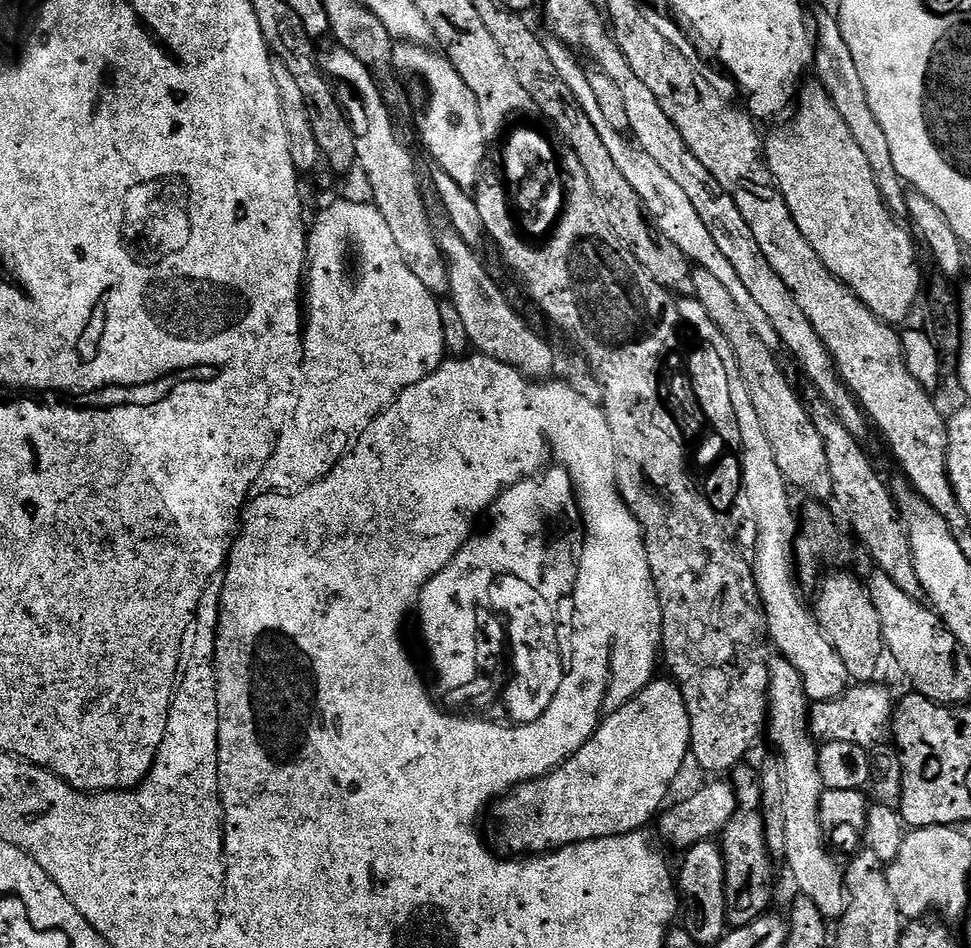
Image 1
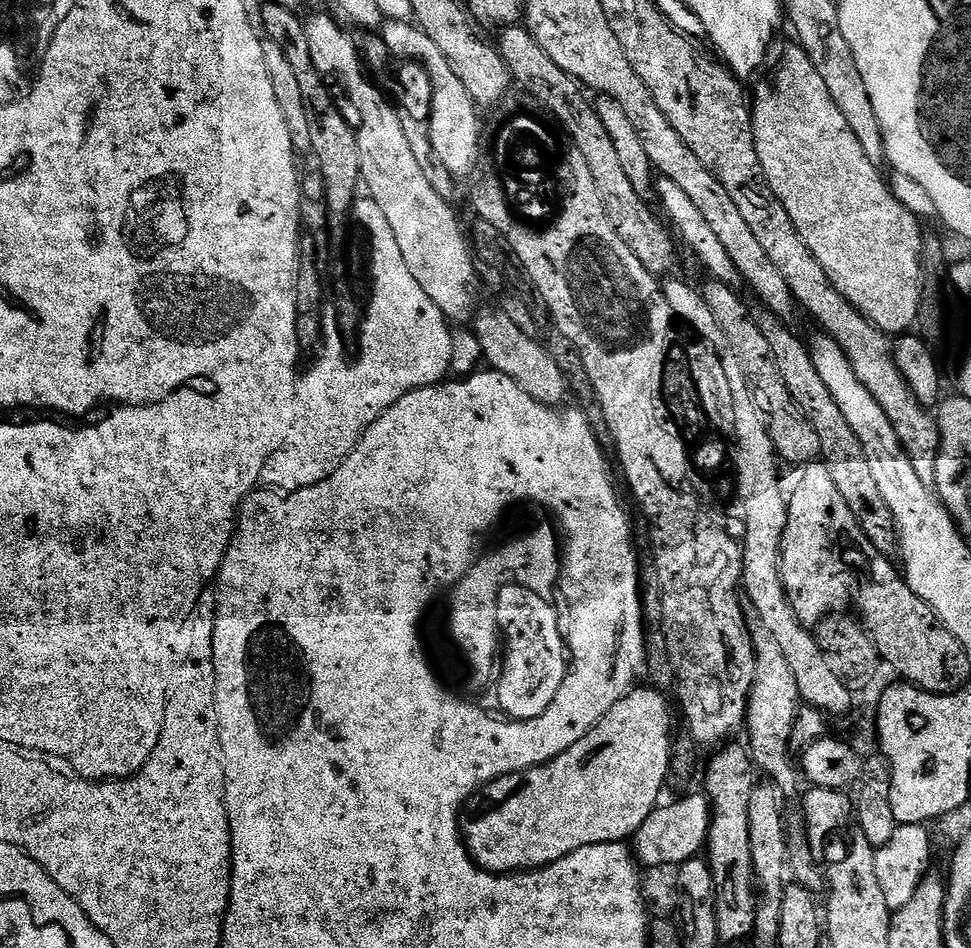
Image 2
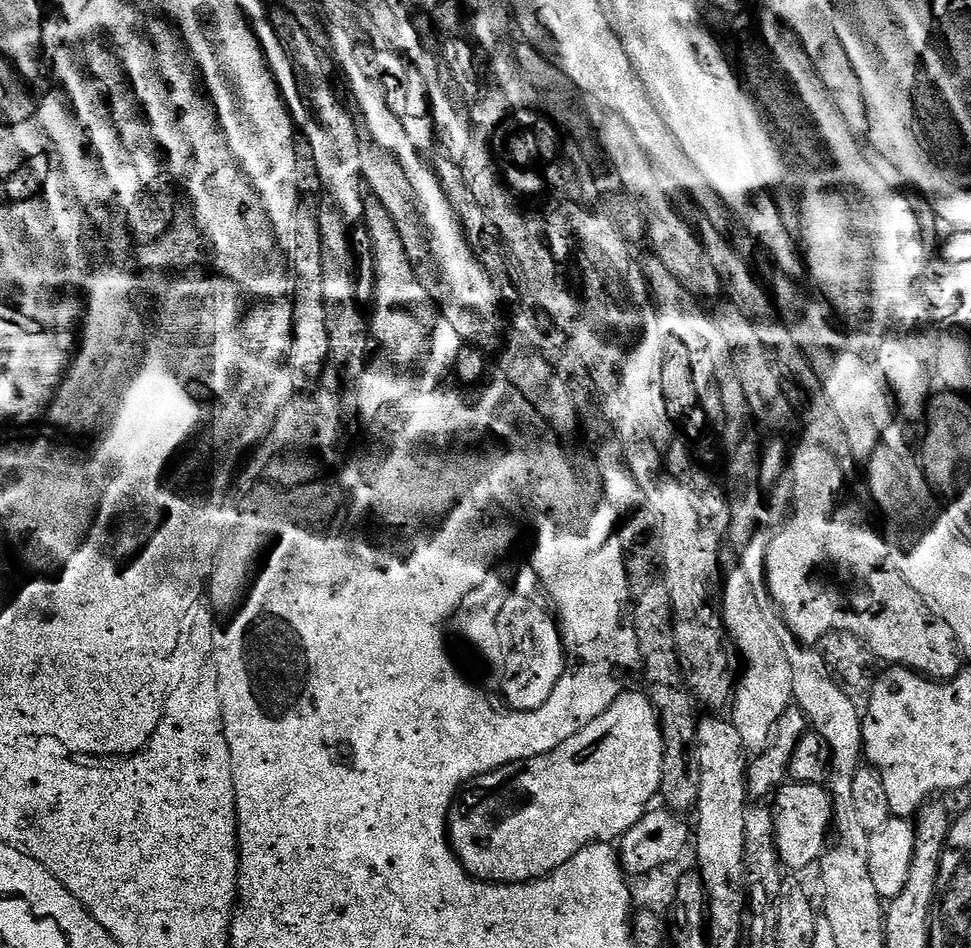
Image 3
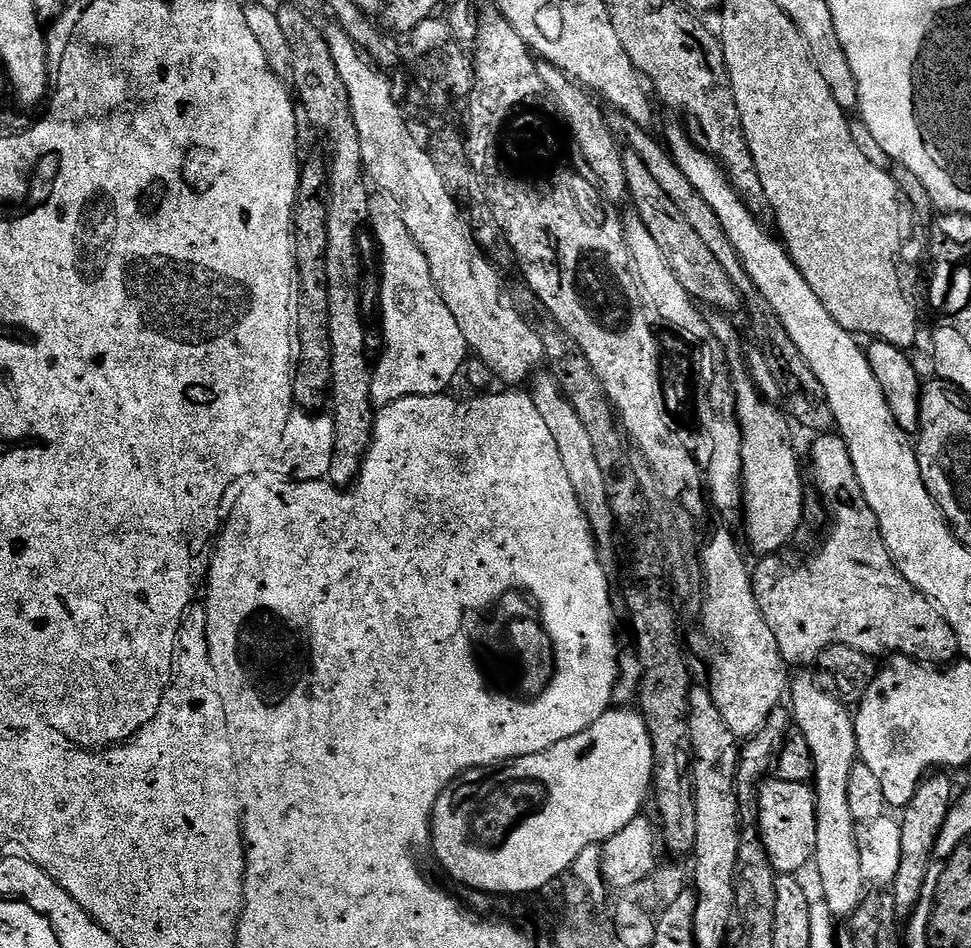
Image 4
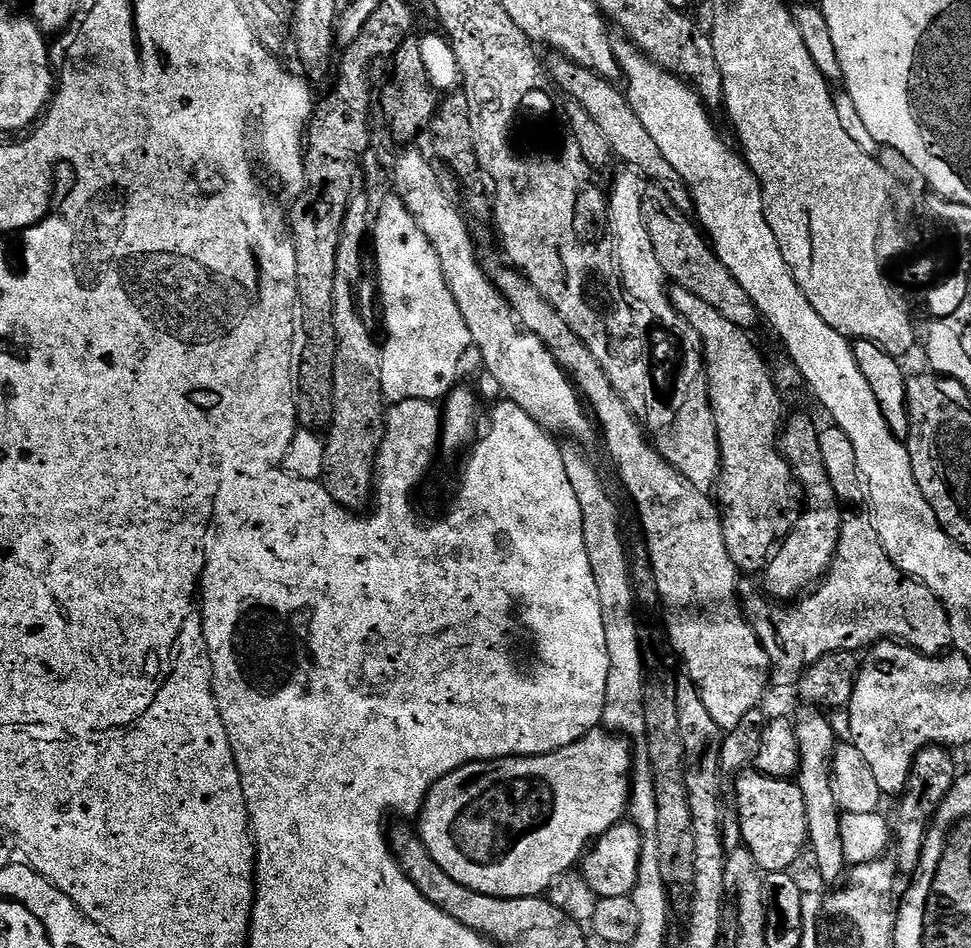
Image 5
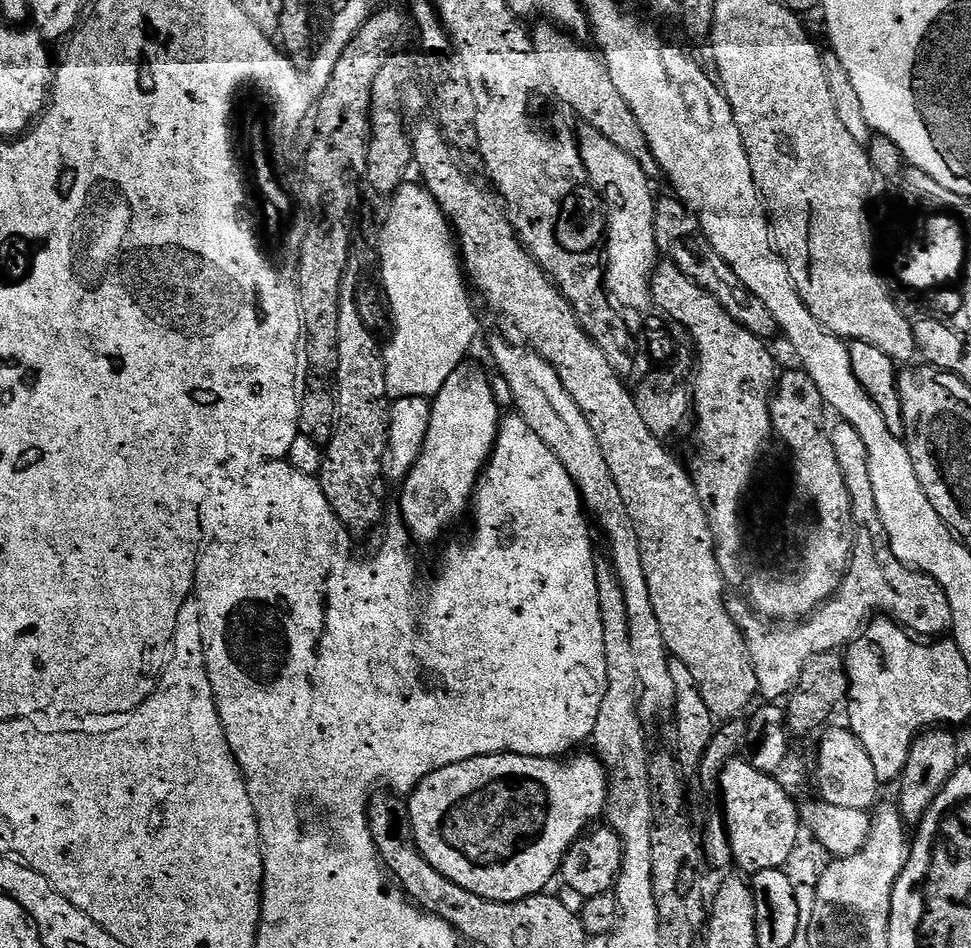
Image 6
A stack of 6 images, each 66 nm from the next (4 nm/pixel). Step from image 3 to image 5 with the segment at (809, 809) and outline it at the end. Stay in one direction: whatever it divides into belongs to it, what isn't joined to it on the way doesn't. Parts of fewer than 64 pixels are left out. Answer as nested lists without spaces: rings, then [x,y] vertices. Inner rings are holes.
[[[755,770],[741,771],[735,780],[736,816],[740,819],[743,847],[754,854],[761,873],[788,872],[809,843],[806,802],[799,783],[788,778],[764,776]]]

